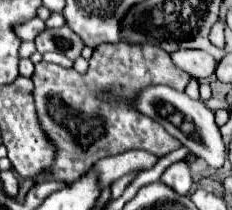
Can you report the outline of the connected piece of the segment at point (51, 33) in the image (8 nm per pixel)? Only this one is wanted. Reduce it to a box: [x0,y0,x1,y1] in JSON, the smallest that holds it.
[36,26,84,60]

